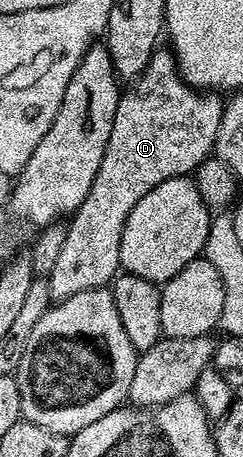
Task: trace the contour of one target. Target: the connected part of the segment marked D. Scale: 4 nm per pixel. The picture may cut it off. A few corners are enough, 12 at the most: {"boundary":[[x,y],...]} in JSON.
{"boundary":[[159,46],[49,269],[52,301],[110,285],[153,186],[212,155],[224,101]]}

